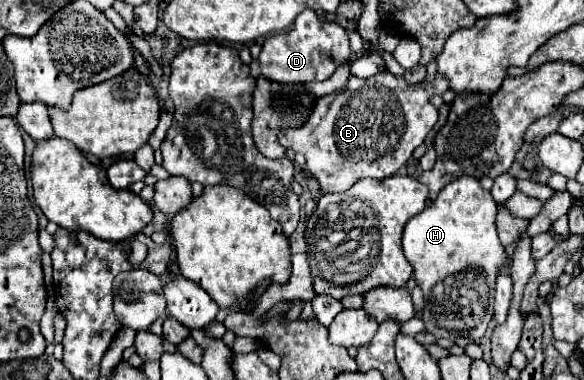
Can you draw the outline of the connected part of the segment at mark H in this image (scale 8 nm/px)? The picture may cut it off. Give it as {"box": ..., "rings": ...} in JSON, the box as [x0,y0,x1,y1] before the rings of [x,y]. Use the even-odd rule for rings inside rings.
{"box":[403,176,507,340],"rings":[[[463,176],[447,184],[431,206],[427,206],[405,224],[403,250],[413,266],[413,276],[425,294],[425,308],[421,312],[425,330],[431,332],[435,338],[481,340],[493,318],[495,282],[499,272],[507,264],[507,252],[501,246],[495,228],[497,210],[497,202],[493,200],[491,192],[481,188],[479,178]]]}

